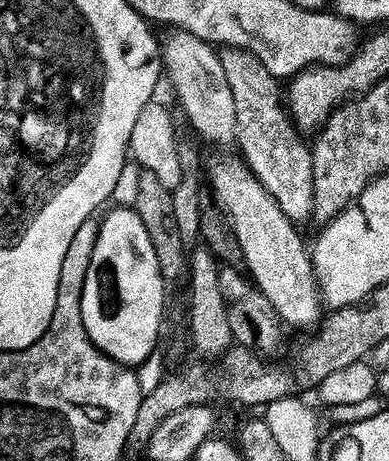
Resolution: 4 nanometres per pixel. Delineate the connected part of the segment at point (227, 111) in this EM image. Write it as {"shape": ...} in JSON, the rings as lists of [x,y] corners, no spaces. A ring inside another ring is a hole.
{"shape":[[[176,29],[172,33],[166,41],[165,39],[163,40],[160,47],[160,57],[166,78],[168,77],[187,119],[195,130],[192,131],[199,138],[202,136],[216,145],[230,144],[231,146],[236,141],[236,111],[233,104],[232,89],[229,88],[228,79],[225,76],[221,54],[215,49],[213,44],[204,42],[203,39],[188,31]]]}

